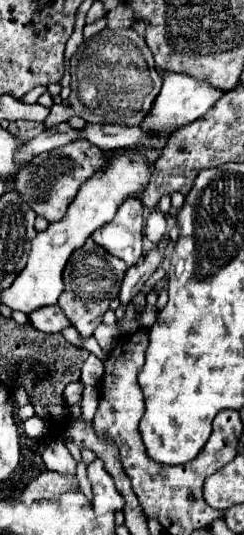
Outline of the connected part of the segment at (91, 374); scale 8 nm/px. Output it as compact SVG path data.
M89 354L83 364L80 380L85 386L95 386L104 375L103 361L93 354Z

